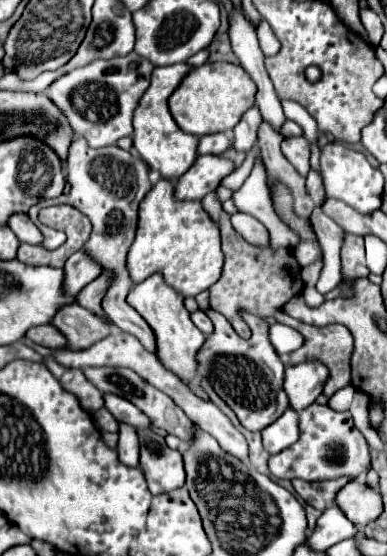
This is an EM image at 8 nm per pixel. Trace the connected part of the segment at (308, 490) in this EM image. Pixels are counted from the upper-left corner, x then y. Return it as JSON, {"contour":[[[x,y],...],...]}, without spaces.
{"contour":[[[302,479],[292,481],[296,493],[312,507],[324,511],[332,507],[334,503],[334,493],[346,485],[346,481],[318,481],[318,483],[308,483]]]}

